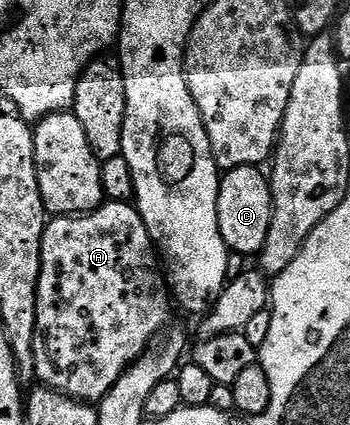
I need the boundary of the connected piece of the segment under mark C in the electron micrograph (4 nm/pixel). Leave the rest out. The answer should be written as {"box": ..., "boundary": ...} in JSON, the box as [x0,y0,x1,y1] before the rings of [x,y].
{"box":[218,165,272,255],"boundary":[[[251,165],[229,169],[220,178],[218,227],[231,252],[256,255],[266,243],[272,218],[272,186],[269,178],[260,172],[257,166]]]}

